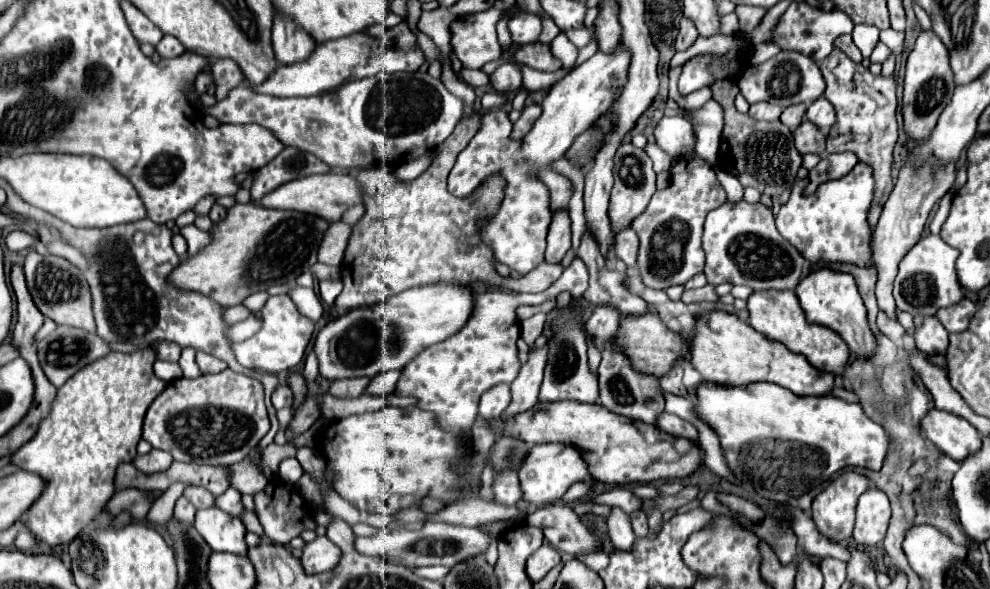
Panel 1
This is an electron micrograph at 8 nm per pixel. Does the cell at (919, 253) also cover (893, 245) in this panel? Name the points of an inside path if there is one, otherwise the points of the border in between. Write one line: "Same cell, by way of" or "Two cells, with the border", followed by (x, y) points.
Two cells, with the border (897, 309), (893, 297), (893, 283), (899, 270), (899, 263), (902, 261), (905, 253), (908, 253), (908, 250), (922, 237)

